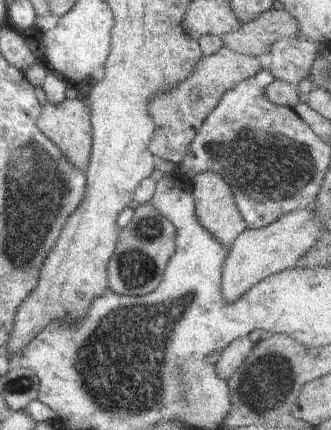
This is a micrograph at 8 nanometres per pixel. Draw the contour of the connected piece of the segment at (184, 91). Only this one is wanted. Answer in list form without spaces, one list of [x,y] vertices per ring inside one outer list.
[[[226,47],[211,56],[204,56],[193,74],[181,81],[177,88],[149,100],[149,115],[155,125],[152,139],[148,142],[149,150],[166,162],[180,165],[206,116],[218,105],[221,97],[262,69],[256,57],[238,54]]]

